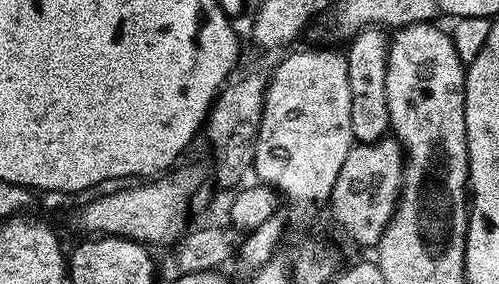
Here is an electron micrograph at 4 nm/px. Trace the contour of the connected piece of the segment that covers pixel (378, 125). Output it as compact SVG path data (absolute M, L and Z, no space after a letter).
M372 26L363 28L357 35L351 37L345 48L351 99L349 118L353 118L353 134L360 144L371 144L374 140L382 140L388 135L391 126L389 106L385 98L388 43L388 33L382 27Z

